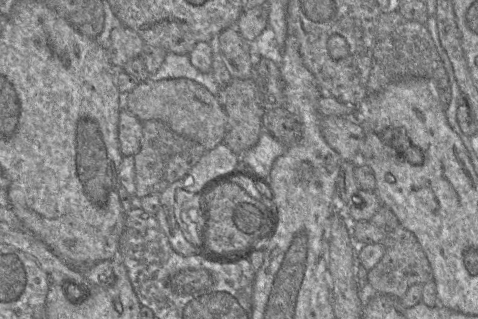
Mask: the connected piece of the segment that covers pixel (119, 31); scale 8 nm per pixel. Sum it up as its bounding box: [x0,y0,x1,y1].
[106,26,144,70]

